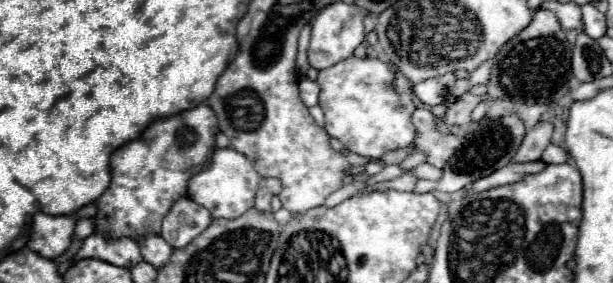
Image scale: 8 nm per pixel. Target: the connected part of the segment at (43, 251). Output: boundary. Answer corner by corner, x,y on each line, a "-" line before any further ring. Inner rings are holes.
39,212
33,218
27,246
39,256
53,260
69,248
75,222
73,216
49,216

